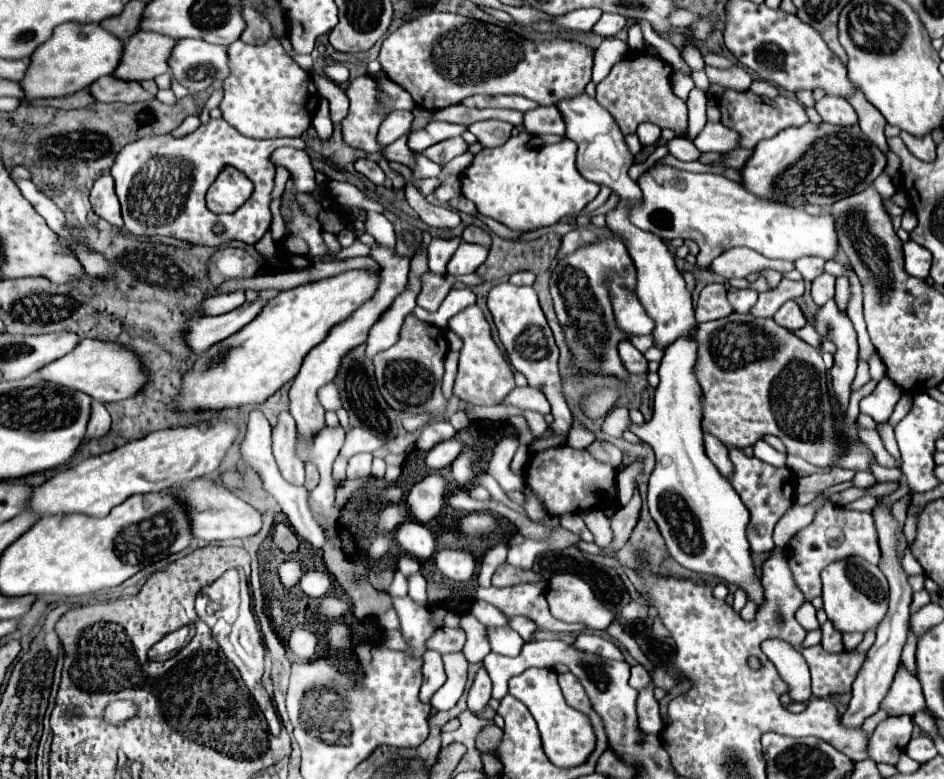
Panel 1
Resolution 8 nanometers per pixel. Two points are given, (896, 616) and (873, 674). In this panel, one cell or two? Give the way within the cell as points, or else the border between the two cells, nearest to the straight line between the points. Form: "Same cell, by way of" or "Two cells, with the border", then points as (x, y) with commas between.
Same cell, by way of (890, 645), (873, 672)

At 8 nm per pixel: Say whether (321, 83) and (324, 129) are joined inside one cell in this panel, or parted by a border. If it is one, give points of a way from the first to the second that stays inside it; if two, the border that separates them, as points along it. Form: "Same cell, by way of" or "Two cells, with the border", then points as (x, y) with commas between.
Two cells, with the border (320, 96), (326, 98), (329, 101), (331, 120), (335, 124)

